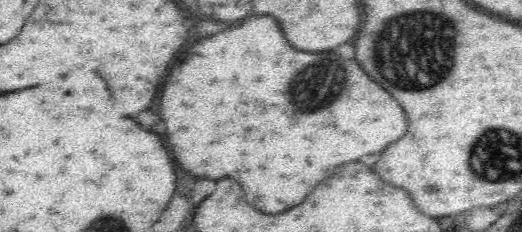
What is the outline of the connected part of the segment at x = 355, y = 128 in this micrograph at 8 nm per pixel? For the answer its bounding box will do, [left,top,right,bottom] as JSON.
[160,16,408,214]

